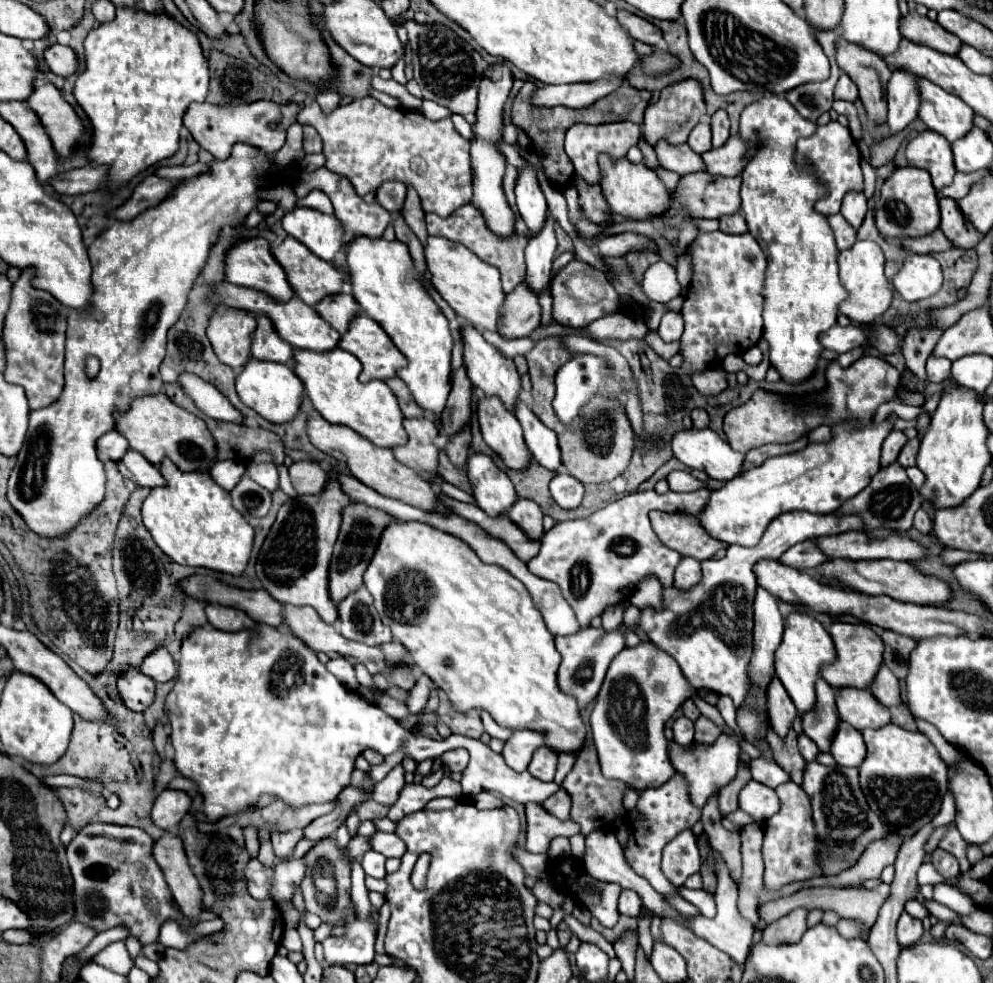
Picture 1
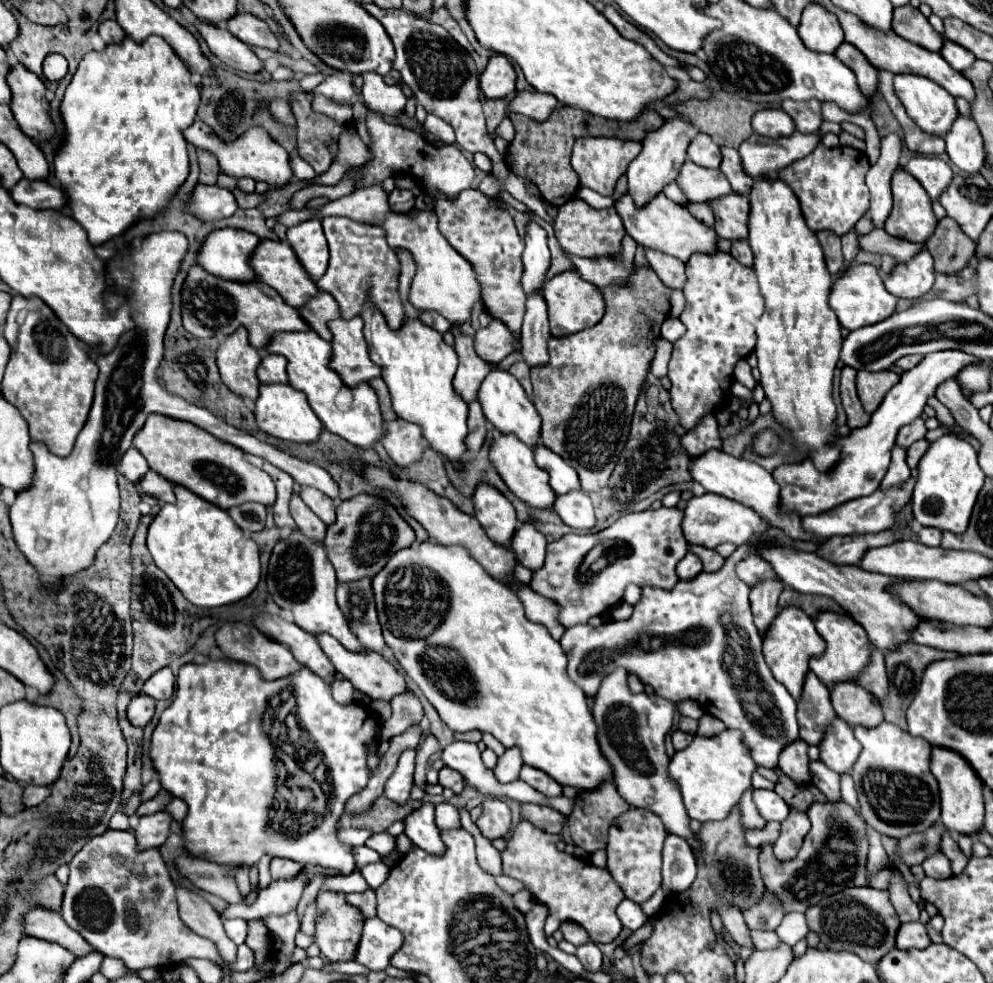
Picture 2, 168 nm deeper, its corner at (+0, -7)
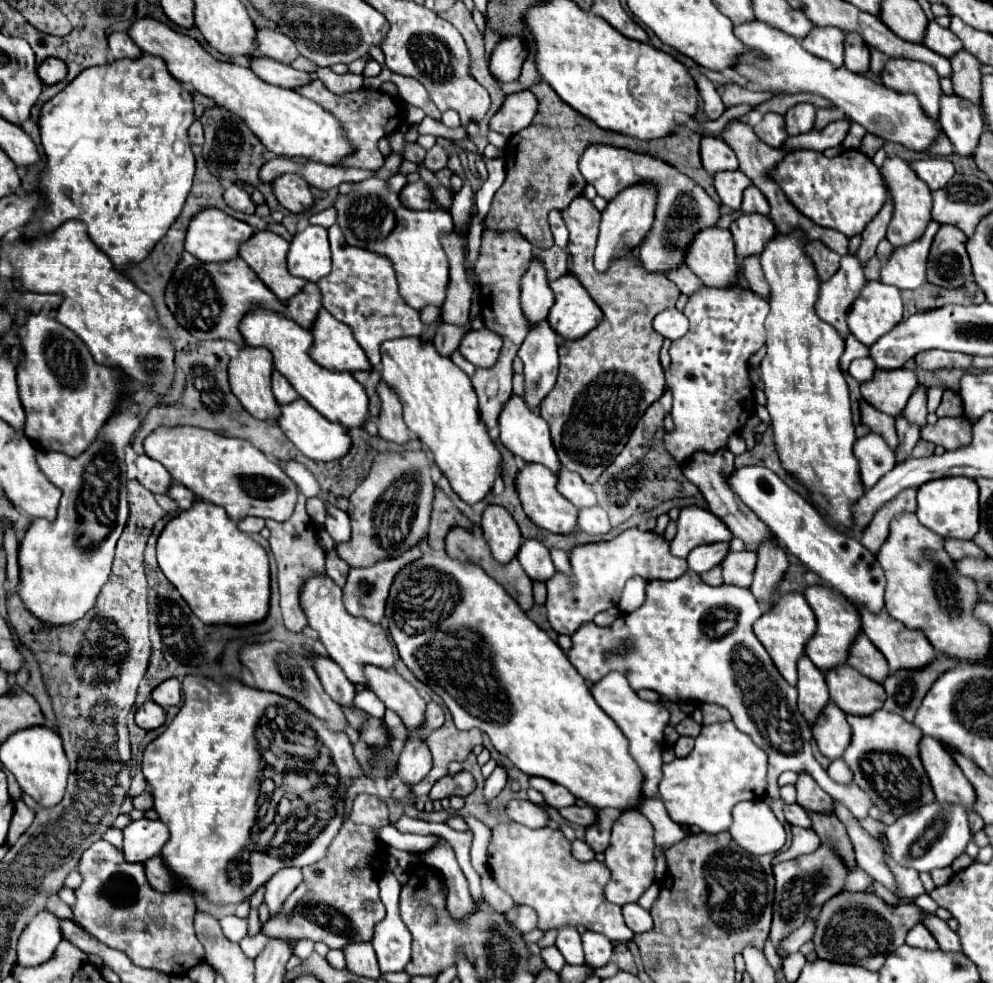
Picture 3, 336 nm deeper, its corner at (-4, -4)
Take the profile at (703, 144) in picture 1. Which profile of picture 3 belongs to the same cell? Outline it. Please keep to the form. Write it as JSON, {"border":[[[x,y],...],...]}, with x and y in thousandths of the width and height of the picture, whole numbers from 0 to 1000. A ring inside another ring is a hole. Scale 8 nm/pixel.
{"border":[[[722,139],[706,141],[706,166],[712,176],[720,174],[740,174],[744,170],[738,152]]]}

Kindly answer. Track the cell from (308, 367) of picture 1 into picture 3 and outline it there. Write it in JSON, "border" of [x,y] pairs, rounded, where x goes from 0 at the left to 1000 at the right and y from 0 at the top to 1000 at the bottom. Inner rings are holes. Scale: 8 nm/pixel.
{"border":[[[257,314],[251,316],[251,322],[243,327],[243,341],[247,343],[247,349],[253,353],[269,353],[275,359],[275,369],[281,379],[285,379],[295,396],[311,410],[315,412],[325,424],[329,424],[335,430],[343,430],[349,436],[355,434],[366,434],[368,428],[372,426],[372,404],[368,400],[368,394],[358,388],[353,379],[335,379],[319,371],[311,355],[315,351],[315,341],[309,335],[303,335],[297,327],[291,322],[277,318],[277,316],[267,316],[267,314]]]}

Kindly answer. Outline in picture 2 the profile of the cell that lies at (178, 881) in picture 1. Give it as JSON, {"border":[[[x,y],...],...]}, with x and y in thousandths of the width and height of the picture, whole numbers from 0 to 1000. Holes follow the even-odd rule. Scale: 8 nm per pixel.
{"border":[[[178,903],[178,918],[180,918],[182,936],[196,950],[212,956],[219,962],[221,973],[227,981],[235,981],[239,975],[239,962],[235,960],[235,956],[227,952],[225,938],[221,930],[215,926],[215,922],[200,909],[186,903]]]}

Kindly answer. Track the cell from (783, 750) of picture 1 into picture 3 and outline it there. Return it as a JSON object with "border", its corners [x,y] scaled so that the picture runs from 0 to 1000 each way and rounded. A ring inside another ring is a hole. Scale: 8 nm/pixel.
{"border":[[[813,825],[817,835],[819,835],[819,843],[821,847],[827,851],[827,856],[837,854],[841,864],[845,866],[845,870],[851,874],[853,882],[859,884],[861,882],[861,870],[859,870],[859,860],[853,851],[853,845],[849,841],[849,837],[839,829],[839,827],[819,827]]]}

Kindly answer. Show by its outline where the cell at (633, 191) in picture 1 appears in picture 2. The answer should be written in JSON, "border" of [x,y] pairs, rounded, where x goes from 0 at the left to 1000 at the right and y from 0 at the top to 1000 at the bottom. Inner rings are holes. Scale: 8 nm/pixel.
{"border":[[[670,197],[662,199],[662,203],[658,203],[658,208],[654,208],[654,212],[637,212],[637,203],[633,203],[633,199],[627,199],[621,208],[619,208],[623,220],[627,222],[629,234],[631,238],[646,250],[650,252],[658,252],[658,254],[666,254],[674,260],[684,262],[688,269],[694,267],[694,262],[698,258],[718,258],[722,256],[722,236],[716,230],[710,230],[706,224],[702,224],[690,210],[680,208],[678,203],[674,203]]]}

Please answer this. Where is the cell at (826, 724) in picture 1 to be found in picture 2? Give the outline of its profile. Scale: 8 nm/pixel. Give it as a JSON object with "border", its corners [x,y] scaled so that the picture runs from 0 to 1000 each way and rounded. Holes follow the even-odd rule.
{"border":[[[813,684],[809,706],[807,706],[807,712],[803,714],[803,732],[805,732],[807,753],[823,759],[829,751],[831,741],[837,737],[841,728],[843,726],[839,724],[839,718],[835,712],[835,700],[819,684]]]}

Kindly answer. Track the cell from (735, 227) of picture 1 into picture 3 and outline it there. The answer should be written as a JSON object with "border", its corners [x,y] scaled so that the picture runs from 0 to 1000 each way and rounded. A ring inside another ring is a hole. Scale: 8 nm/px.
{"border":[[[758,259],[758,261],[750,261],[748,263],[748,278],[750,278],[750,284],[752,284],[752,290],[756,296],[768,300],[768,302],[774,302],[774,290],[768,282],[768,276],[766,276],[766,270],[764,270],[764,261]]]}

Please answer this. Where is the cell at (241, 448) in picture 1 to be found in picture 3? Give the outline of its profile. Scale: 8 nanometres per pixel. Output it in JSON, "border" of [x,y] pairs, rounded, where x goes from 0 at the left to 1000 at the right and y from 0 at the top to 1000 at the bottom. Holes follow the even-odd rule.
{"border":[[[303,499],[299,506],[295,526],[291,526],[291,530],[269,530],[269,536],[273,540],[273,546],[271,546],[273,561],[275,561],[279,577],[281,577],[281,601],[283,601],[285,630],[293,642],[303,642],[309,636],[309,630],[301,615],[303,591],[307,591],[311,587],[311,583],[315,585],[315,583],[327,581],[327,561],[317,550],[317,534],[307,520],[307,506],[303,504]]]}

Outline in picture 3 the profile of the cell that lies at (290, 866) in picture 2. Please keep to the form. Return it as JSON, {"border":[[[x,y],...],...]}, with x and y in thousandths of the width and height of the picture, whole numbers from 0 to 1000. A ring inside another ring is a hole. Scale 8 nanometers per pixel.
{"border":[[[287,882],[281,884],[271,896],[269,896],[269,906],[267,906],[267,919],[271,921],[271,927],[277,929],[285,917],[295,908],[295,904],[305,896],[303,884],[301,882]]]}

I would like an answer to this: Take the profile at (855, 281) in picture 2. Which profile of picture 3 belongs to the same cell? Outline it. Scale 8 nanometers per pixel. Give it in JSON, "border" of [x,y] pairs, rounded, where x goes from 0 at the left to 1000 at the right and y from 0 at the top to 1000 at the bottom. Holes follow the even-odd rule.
{"border":[[[873,286],[867,302],[863,302],[853,318],[855,337],[873,353],[899,335],[907,325],[907,296],[887,286]]]}

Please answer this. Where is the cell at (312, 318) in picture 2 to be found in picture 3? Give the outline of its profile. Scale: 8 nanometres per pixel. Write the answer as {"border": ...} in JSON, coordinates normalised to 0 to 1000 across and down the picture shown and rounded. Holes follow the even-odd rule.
{"border":[[[309,288],[305,292],[303,298],[299,298],[297,302],[291,304],[289,308],[289,316],[291,316],[291,322],[295,327],[299,327],[305,335],[313,335],[321,316],[325,314],[323,310],[323,296],[319,294],[317,288]]]}

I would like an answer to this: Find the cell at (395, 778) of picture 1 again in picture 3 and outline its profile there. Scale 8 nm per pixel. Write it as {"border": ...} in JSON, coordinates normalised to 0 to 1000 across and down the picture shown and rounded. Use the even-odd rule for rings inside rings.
{"border":[[[416,752],[408,756],[404,770],[400,774],[398,788],[412,801],[420,799],[434,782],[434,766],[424,752]]]}

